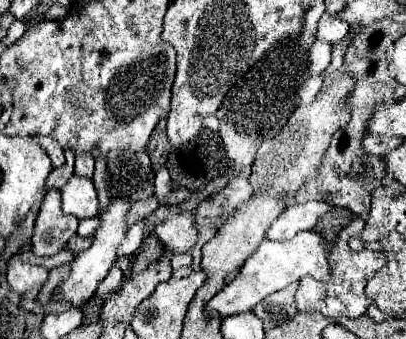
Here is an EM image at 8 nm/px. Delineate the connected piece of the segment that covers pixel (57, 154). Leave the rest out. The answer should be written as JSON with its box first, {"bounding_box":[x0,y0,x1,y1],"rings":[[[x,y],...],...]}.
{"bounding_box":[39,136,65,168],"rings":[[[39,136],[39,144],[45,148],[47,156],[51,158],[51,164],[57,168],[61,166],[65,160],[63,160],[63,148],[53,140],[53,138],[47,138],[47,136]]]}

